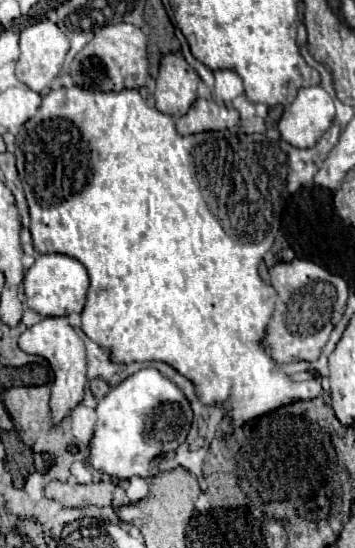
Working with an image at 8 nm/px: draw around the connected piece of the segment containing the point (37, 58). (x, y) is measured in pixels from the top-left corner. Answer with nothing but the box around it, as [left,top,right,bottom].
[16,20,68,92]

